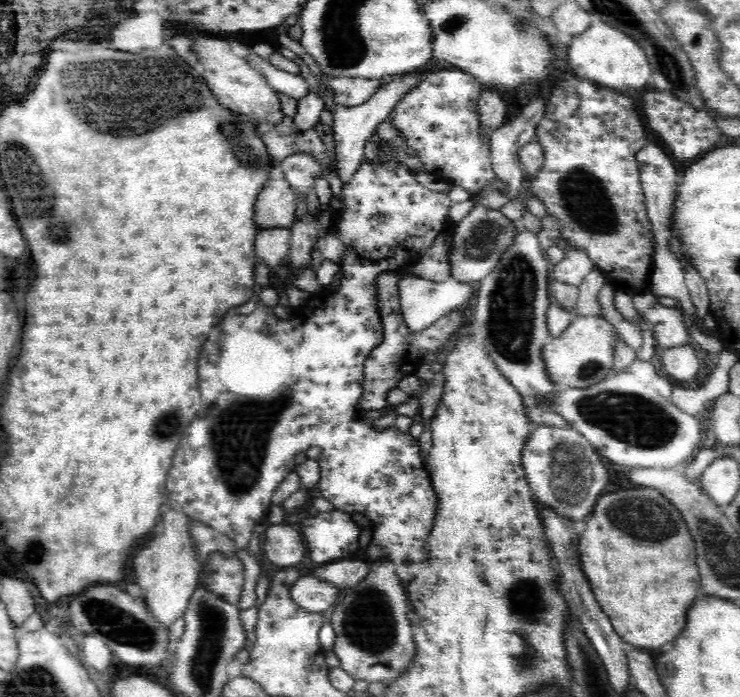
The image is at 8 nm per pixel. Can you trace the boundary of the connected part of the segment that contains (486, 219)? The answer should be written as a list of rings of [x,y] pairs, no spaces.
[[[477,203],[474,208],[462,220],[454,224],[454,245],[449,250],[451,263],[451,277],[459,282],[474,283],[482,281],[488,274],[494,271],[503,253],[515,240],[517,222],[510,220],[500,209],[486,208]]]

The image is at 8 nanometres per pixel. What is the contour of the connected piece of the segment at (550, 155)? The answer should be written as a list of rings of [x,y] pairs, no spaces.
[[[574,72],[574,74],[564,74],[556,86],[552,88],[552,96],[548,98],[548,104],[545,104],[545,110],[542,120],[536,126],[536,138],[542,145],[545,152],[545,161],[542,164],[542,168],[538,170],[538,174],[531,178],[530,192],[533,195],[542,199],[544,205],[546,205],[547,214],[550,217],[558,217],[560,219],[560,227],[562,227],[561,238],[566,241],[567,246],[580,250],[582,248],[587,254],[596,268],[600,268],[603,274],[607,277],[612,288],[615,292],[618,290],[624,291],[629,295],[640,293],[648,290],[648,283],[651,273],[651,268],[654,262],[655,255],[655,242],[653,239],[653,230],[651,229],[651,222],[647,215],[647,206],[645,205],[645,194],[642,188],[640,180],[640,169],[636,162],[637,152],[644,148],[644,144],[652,142],[650,140],[650,134],[648,134],[648,128],[646,126],[646,120],[644,120],[644,113],[641,108],[638,108],[636,100],[632,96],[626,96],[622,94],[622,90],[618,92],[612,92],[608,90],[608,87],[600,86],[600,84],[594,84],[593,81],[588,80],[590,76],[584,77],[582,72]]]

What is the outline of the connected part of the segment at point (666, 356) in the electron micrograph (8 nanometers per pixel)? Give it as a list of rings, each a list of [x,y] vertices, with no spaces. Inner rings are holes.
[[[689,342],[687,345],[673,346],[659,352],[662,371],[675,385],[688,385],[696,380],[700,372],[700,358]]]

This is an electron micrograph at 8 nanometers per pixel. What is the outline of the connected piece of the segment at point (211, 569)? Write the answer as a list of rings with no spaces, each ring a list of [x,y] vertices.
[[[212,553],[205,564],[201,582],[207,590],[228,604],[238,605],[244,584],[244,565],[237,556],[225,557],[220,553]]]

